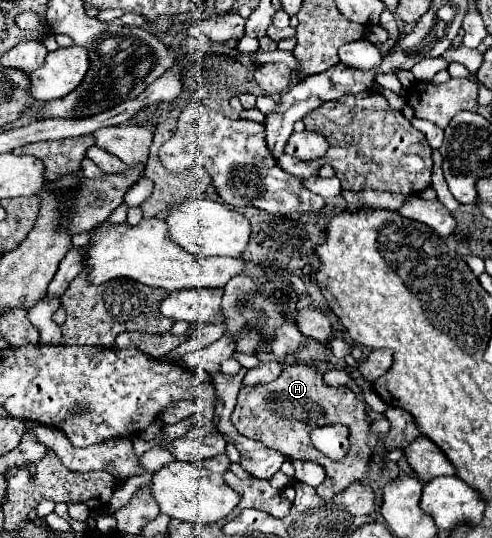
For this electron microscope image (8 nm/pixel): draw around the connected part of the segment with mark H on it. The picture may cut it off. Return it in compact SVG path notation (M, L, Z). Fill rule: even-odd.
M298 362L288 364L282 370L282 374L270 384L252 386L252 388L242 386L238 394L236 410L232 412L232 422L240 434L260 440L268 448L284 452L288 458L302 458L302 460L312 460L316 464L322 464L326 468L328 478L324 482L324 488L318 488L318 494L326 500L346 490L346 486L354 482L362 482L370 474L370 458L380 440L380 434L370 430L372 418L368 416L366 404L364 400L358 398L358 394L354 394L348 386L342 386L342 388L326 386L322 382L320 370L316 370L314 374L314 366L298 364ZM330 422L342 422L350 428L352 448L350 448L350 456L346 456L342 464L332 464L328 456L322 456L322 452L318 452L310 444L310 430Z

